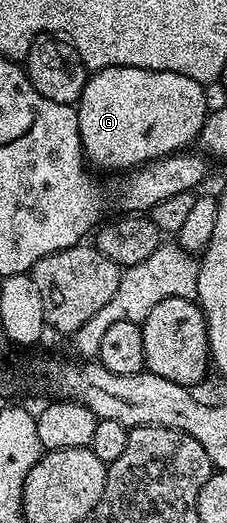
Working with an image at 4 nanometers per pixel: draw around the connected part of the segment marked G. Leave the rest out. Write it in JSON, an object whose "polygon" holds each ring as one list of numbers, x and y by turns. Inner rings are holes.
{"polygon":[[129,66,95,71,75,107,85,159,93,167,119,172,191,147,210,113,205,87,198,80,178,72]]}

